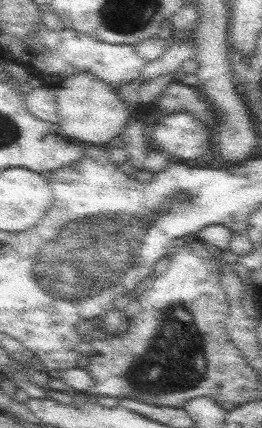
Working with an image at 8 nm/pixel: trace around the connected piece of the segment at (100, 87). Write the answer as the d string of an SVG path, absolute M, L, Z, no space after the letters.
M88 71L68 77L61 87L56 89L59 112L59 135L83 142L91 146L107 146L111 139L120 136L127 128L132 114L119 94L117 87L111 87Z

